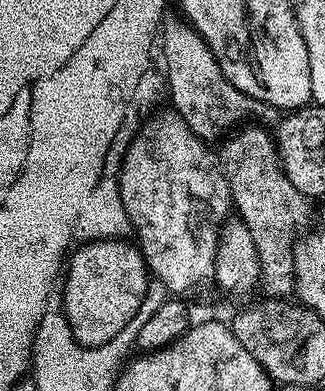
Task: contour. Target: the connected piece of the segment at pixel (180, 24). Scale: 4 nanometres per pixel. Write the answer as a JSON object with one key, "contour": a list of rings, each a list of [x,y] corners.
{"contour":[[[169,17],[162,22],[159,28],[159,55],[165,58],[163,79],[167,84],[167,99],[169,95],[173,102],[172,110],[200,139],[220,140],[246,121],[260,121],[269,125],[269,122],[272,124],[278,118],[278,108],[268,107],[263,101],[235,89],[235,85],[227,81],[223,69],[219,69],[219,61],[215,61],[201,34],[184,18]]]}

